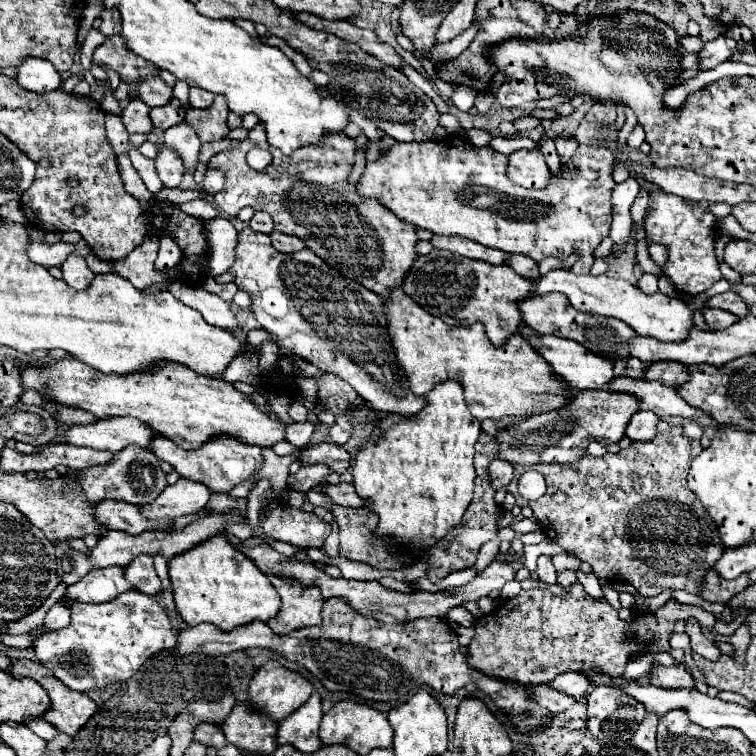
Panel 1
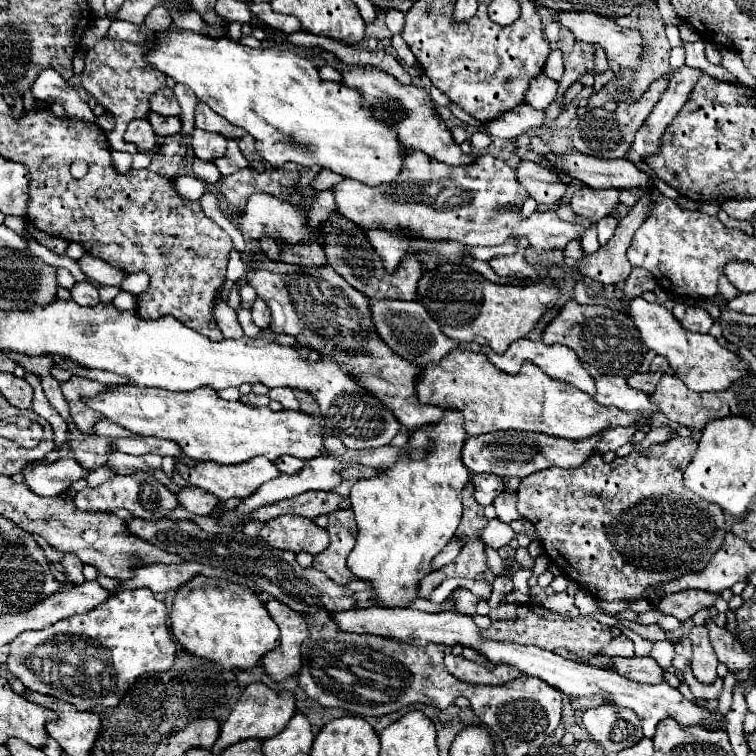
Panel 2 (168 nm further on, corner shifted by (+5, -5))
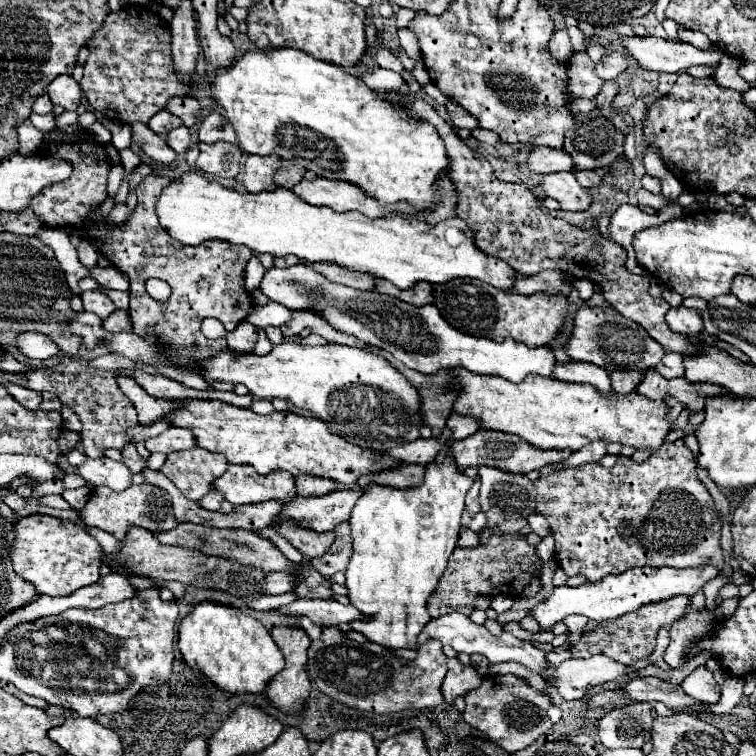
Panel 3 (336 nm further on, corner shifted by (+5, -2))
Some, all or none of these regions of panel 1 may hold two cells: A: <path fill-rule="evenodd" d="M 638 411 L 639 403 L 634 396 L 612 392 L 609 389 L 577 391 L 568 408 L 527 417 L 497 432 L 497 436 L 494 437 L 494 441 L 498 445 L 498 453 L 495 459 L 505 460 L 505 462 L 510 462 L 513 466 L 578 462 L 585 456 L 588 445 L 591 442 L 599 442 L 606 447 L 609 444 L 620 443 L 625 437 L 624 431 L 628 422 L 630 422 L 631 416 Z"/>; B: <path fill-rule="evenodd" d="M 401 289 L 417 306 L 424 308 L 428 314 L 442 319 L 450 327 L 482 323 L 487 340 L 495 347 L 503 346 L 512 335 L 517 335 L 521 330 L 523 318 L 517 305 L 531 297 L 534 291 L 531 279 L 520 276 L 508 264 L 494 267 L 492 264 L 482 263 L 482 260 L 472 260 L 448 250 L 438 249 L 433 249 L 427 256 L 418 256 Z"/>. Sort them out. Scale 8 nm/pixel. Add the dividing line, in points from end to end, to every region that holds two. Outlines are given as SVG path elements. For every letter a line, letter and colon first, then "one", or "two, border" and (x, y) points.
A: one
B: one

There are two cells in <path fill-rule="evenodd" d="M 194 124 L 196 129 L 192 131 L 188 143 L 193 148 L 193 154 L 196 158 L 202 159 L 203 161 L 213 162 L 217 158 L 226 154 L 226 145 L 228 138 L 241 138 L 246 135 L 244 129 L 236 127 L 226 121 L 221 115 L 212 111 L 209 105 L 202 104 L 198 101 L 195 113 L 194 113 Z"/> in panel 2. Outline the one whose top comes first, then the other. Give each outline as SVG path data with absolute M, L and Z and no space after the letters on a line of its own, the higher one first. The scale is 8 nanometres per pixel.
M198 101L195 109L194 124L196 128L203 129L203 131L219 133L221 136L234 140L246 135L244 129L229 123L221 115L212 111L209 105L202 104L201 101Z
M196 128L192 131L188 143L193 148L196 158L213 162L226 154L227 140L228 138L219 133L206 132Z

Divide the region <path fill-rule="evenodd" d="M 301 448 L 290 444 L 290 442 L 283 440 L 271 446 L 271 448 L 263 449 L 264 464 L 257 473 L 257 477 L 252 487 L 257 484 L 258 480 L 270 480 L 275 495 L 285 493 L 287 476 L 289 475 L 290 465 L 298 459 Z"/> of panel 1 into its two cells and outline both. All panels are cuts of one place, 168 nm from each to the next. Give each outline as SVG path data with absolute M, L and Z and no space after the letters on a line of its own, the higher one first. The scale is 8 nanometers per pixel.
M283 440L282 442L278 442L277 444L274 444L274 446L271 446L271 450L275 452L275 455L277 456L298 456L301 448L298 448L298 446L294 446L294 444L290 444L290 442L286 440Z
M271 448L263 449L263 460L264 464L262 468L257 473L257 477L252 487L257 484L258 480L268 479L270 480L275 495L281 495L285 493L287 476L289 475L290 465L293 464L298 456L295 455L286 455L286 456L277 456Z

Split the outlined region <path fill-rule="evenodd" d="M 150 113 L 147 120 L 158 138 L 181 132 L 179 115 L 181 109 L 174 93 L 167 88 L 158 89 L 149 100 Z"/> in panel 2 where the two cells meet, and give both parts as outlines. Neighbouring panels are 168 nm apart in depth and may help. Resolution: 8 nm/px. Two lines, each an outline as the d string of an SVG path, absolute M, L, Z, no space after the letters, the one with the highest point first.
M167 88L158 89L149 100L150 112L164 116L179 116L181 109L174 93Z
M154 112L147 115L147 120L158 138L164 139L168 135L175 135L181 132L181 121L178 116L164 116Z

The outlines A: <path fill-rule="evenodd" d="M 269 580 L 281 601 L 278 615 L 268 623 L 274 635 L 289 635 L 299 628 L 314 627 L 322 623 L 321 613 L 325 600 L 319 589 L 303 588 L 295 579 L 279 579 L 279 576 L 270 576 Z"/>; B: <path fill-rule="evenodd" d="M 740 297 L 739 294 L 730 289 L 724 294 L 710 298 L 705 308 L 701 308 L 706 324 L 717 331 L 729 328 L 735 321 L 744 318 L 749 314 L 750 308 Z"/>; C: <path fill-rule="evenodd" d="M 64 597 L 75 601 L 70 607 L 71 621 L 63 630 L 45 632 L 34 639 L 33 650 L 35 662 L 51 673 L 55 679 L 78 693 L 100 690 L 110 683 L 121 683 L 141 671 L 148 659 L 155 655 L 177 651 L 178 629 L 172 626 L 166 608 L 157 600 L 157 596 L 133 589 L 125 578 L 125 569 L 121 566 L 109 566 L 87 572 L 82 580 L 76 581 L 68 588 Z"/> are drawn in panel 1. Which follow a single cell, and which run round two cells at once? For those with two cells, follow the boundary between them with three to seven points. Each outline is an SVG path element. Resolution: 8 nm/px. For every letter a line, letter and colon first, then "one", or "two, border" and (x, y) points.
A: one
B: two, border (706, 305), (730, 311), (738, 318)
C: two, border (132, 589), (127, 589), (111, 600), (100, 603), (75, 601)

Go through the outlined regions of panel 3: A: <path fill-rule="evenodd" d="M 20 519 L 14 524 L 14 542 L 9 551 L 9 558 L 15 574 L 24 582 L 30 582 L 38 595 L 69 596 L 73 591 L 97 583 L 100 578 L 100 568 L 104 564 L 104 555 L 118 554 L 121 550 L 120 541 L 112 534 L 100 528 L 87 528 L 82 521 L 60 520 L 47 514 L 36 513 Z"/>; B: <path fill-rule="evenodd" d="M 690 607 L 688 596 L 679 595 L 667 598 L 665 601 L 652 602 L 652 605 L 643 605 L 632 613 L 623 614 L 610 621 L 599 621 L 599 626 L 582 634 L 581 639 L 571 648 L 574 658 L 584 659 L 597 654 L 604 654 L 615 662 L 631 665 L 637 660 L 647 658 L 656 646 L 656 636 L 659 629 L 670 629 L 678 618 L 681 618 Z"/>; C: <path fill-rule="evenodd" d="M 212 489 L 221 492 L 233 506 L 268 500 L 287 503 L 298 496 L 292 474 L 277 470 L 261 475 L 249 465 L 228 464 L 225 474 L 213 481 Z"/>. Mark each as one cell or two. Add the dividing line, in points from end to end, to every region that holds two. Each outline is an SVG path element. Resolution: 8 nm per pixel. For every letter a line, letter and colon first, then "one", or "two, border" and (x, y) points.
A: two, border (87, 528), (96, 541), (104, 554)
B: one
C: one

